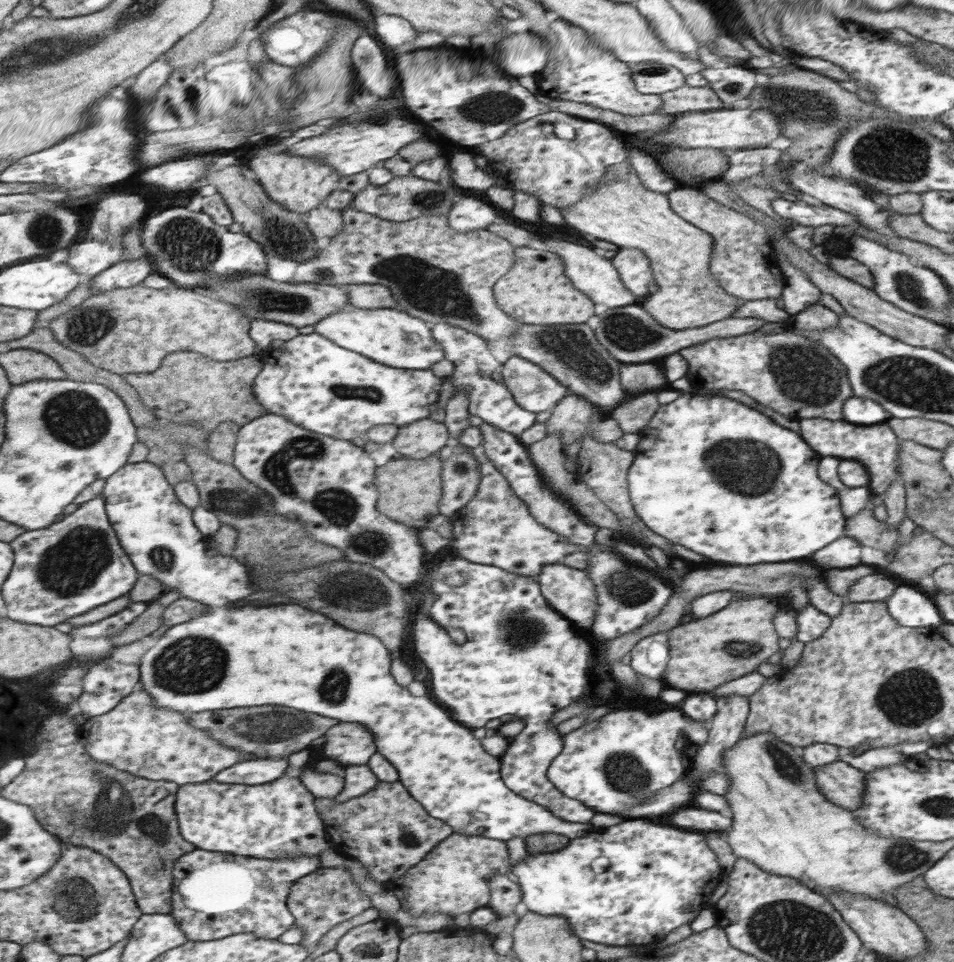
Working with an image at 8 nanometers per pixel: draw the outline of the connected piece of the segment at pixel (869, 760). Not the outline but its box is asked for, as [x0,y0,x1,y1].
[838,742,929,773]

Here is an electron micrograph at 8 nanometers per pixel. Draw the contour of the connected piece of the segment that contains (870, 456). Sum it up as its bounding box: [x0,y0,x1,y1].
[798,418,902,497]

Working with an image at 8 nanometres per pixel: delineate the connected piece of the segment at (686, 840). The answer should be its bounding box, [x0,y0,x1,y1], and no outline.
[511,819,723,946]

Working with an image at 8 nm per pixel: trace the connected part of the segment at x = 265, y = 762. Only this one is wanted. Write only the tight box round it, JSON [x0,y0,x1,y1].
[215,758,289,786]

